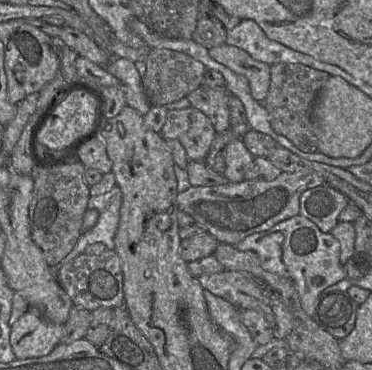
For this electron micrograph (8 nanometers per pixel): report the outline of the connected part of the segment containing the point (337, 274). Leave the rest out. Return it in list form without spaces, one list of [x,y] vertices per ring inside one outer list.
[[[301,214],[281,221],[266,231],[247,236],[236,244],[236,248],[254,251],[264,270],[289,278],[297,289],[302,309],[311,318],[314,303],[322,291],[346,278],[344,266],[339,261],[339,241],[330,232],[322,232]]]

